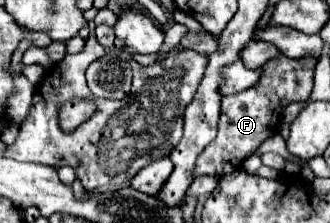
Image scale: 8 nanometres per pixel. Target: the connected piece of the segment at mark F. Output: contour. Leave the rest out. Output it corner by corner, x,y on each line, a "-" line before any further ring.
276,56
262,66
262,76
252,88
234,96
222,98
222,114
218,124
218,136
198,156
194,176
224,176
242,166
242,162
254,154
254,150
272,134
278,132
284,104
304,102
310,98
314,88
314,56
286,58

